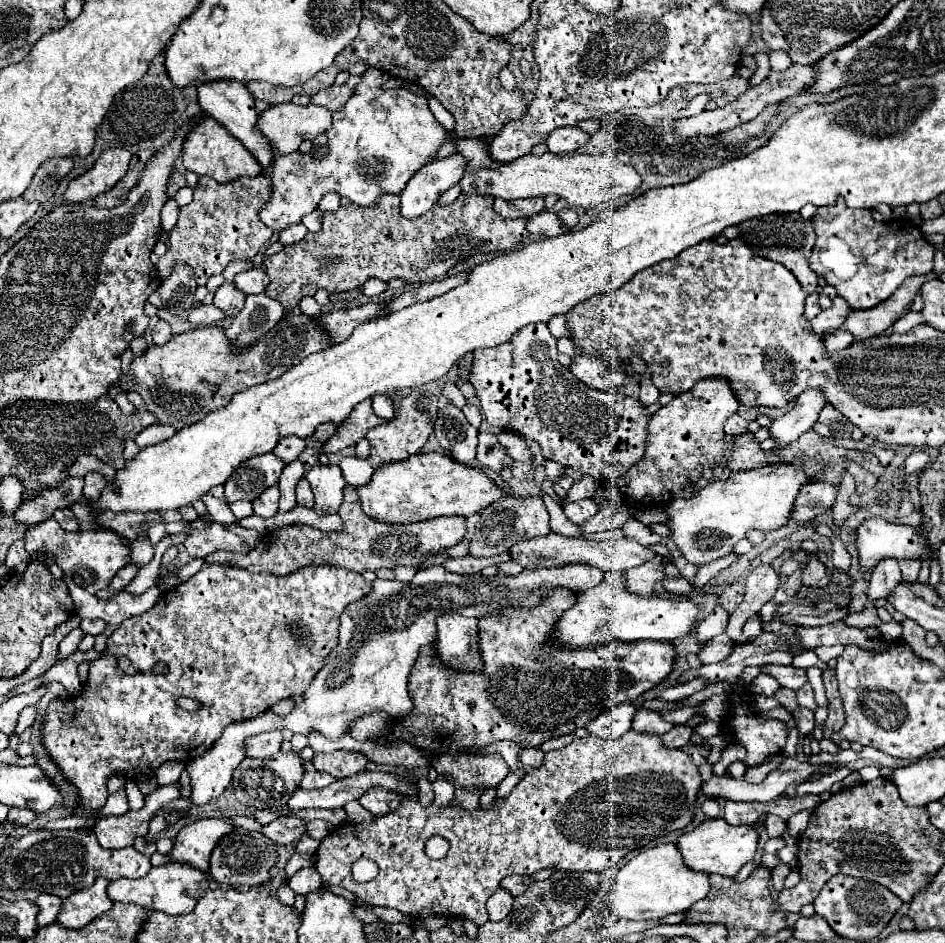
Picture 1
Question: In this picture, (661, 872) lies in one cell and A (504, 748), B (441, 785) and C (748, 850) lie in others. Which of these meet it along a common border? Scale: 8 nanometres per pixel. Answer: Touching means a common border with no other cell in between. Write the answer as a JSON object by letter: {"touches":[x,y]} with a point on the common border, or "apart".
{"A":"apart","B":"apart","C":{"touches":[686,864]}}

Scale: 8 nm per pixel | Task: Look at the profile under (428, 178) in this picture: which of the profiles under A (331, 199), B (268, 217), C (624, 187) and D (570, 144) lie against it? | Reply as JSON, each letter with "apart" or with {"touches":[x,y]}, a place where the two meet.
{"A":"apart","B":{"touches":[416,171]},"C":{"touches":[463,165]},"D":"apart"}

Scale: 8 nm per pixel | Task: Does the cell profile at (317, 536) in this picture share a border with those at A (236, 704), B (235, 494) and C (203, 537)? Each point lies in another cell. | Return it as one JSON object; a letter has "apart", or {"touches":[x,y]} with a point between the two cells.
{"A":{"touches":[283,575]},"B":"apart","C":{"touches":[234,551]}}

